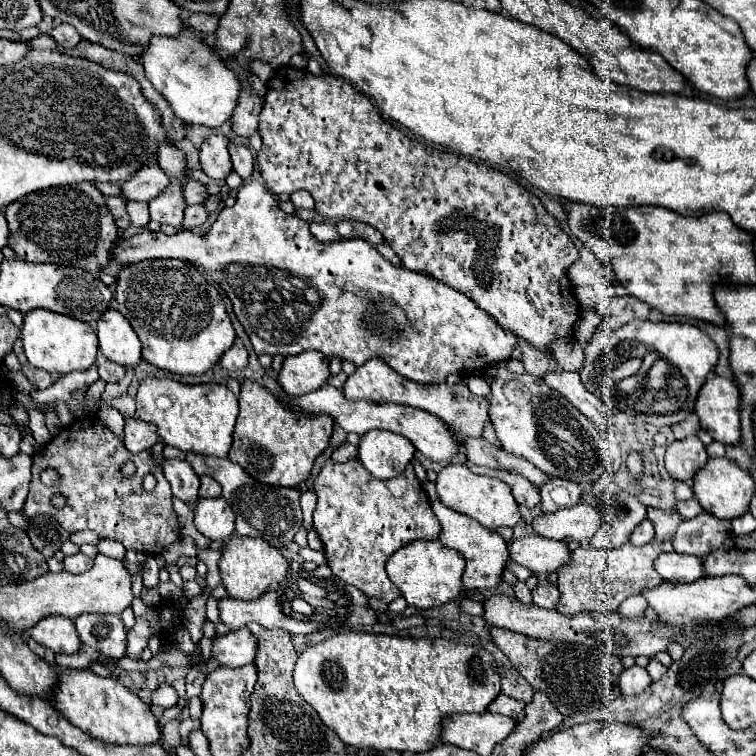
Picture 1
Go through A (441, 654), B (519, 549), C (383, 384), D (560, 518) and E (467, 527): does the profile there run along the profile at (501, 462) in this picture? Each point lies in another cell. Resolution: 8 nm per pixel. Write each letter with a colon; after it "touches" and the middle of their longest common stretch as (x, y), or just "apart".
A: apart
B: apart
C: touches (470, 436)
D: apart
E: apart

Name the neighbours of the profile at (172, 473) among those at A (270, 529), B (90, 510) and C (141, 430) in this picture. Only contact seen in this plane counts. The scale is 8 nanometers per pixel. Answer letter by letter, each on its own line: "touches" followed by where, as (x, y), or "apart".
A: touches (191, 468)
B: touches (166, 479)
C: apart

